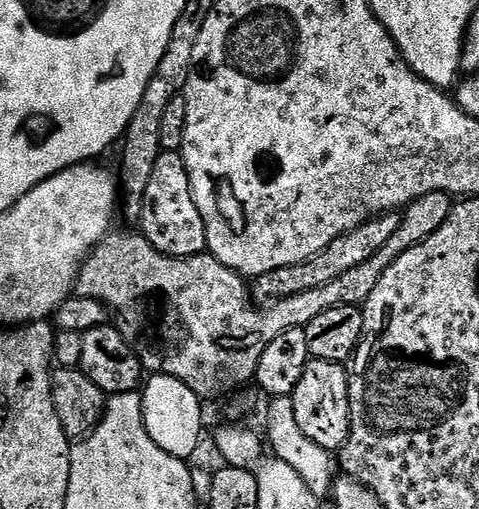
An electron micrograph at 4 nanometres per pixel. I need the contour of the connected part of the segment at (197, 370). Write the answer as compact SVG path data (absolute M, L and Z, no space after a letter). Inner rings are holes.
M429 192L415 198L399 214L397 232L393 232L393 237L370 260L365 260L365 264L357 264L357 268L337 276L337 280L329 284L321 284L321 288L309 288L300 294L282 298L280 302L270 303L266 308L260 308L253 301L243 275L225 268L225 264L221 264L210 252L192 258L170 258L157 252L157 248L153 248L153 244L149 244L149 240L139 232L111 232L106 238L102 238L91 250L91 255L83 261L79 279L75 281L74 293L80 298L102 302L107 307L121 336L125 336L127 343L135 349L135 355L141 360L144 371L181 380L185 388L193 388L200 400L223 400L242 391L247 386L246 382L250 383L254 379L261 352L265 352L265 348L269 348L269 344L273 344L273 340L277 340L281 332L305 328L313 320L317 320L321 312L329 312L329 308L362 307L373 288L377 288L377 280L385 276L385 268L389 268L389 264L393 264L397 256L421 244L421 240L429 240L429 236L433 236L433 232L437 232L437 228L445 224L452 205L452 195L441 192Z

